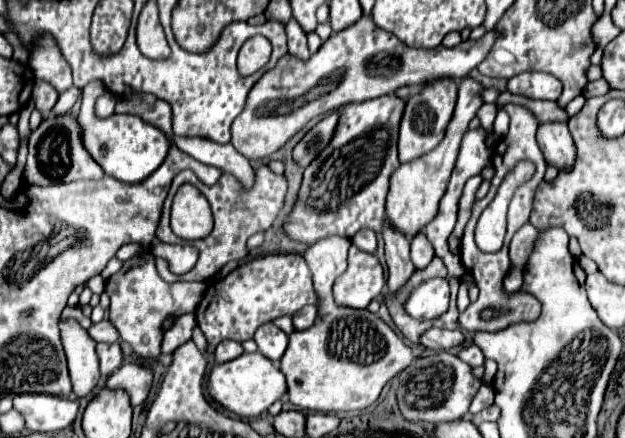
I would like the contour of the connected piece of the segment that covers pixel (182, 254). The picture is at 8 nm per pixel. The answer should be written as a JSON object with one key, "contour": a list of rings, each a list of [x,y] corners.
{"contour":[[[158,238],[152,242],[150,252],[154,256],[162,256],[162,258],[170,260],[170,268],[174,270],[174,274],[188,272],[196,262],[194,248],[180,248],[180,246],[172,246],[172,244],[162,244],[162,240],[158,240]]]}

